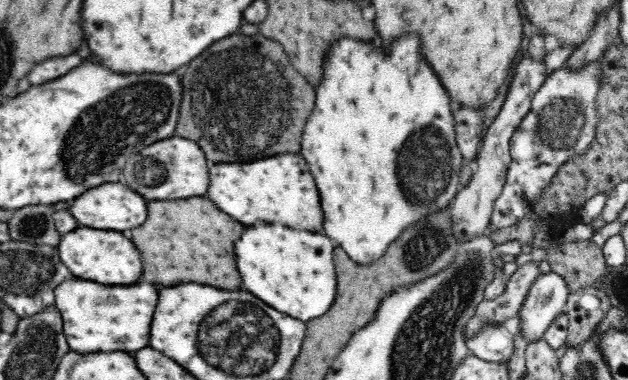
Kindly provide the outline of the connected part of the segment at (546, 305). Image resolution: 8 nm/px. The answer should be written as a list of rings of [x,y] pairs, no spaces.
[[[557,273],[539,274],[520,307],[520,330],[528,343],[544,339],[549,325],[561,313],[568,300],[568,285]]]

